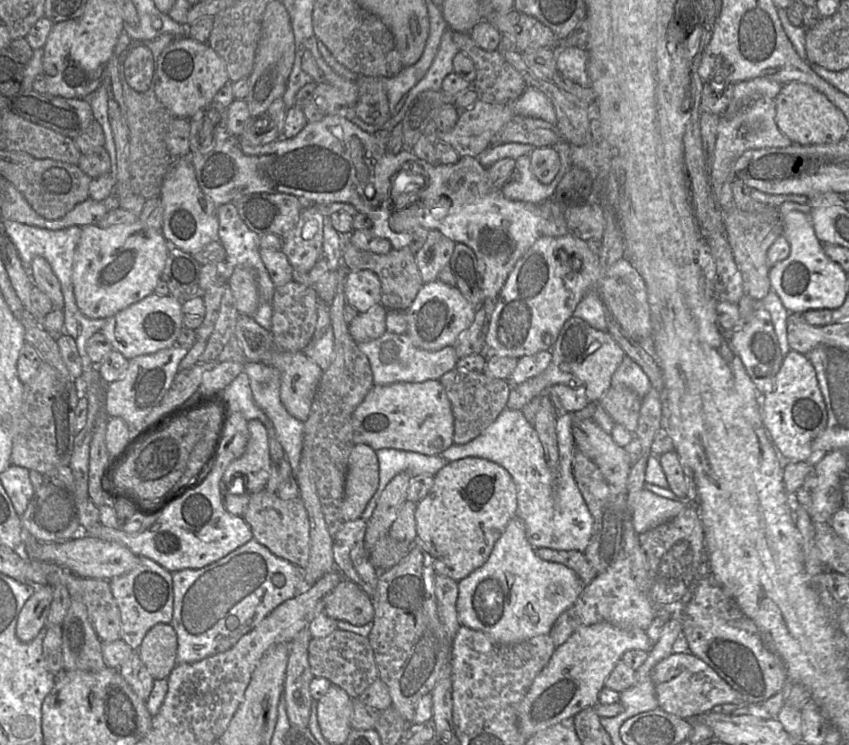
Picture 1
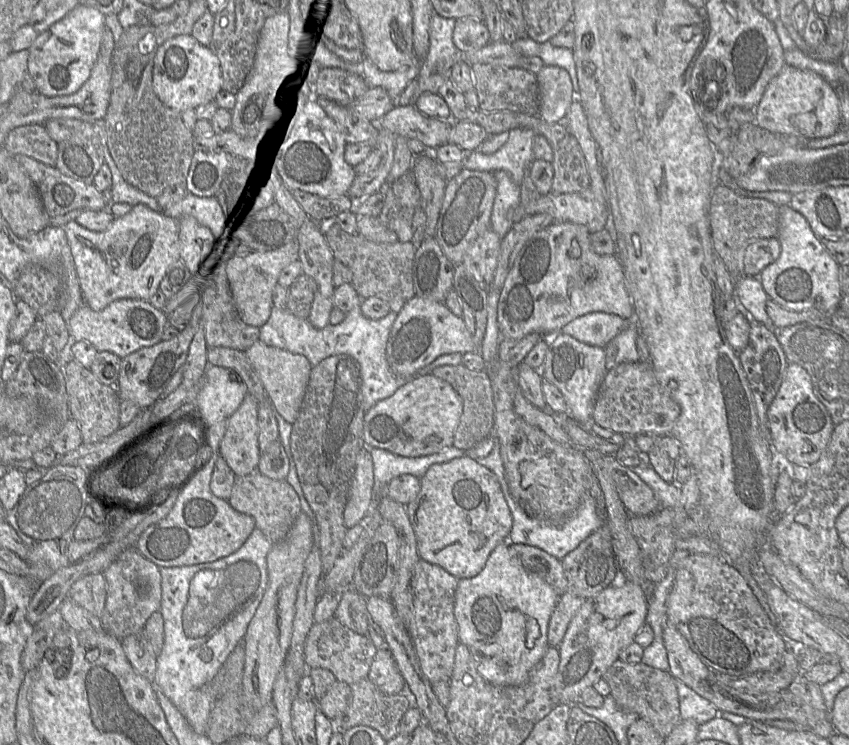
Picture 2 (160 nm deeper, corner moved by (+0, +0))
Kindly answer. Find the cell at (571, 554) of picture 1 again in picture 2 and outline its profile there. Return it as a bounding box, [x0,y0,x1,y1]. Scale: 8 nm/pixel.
[509,544,567,596]

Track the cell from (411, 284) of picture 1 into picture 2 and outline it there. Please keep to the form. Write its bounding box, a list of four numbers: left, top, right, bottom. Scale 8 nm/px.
[324,222,416,313]

